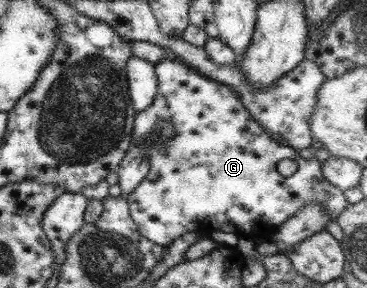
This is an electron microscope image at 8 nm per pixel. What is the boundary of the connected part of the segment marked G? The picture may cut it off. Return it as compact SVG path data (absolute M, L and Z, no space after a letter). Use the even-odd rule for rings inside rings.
M174 57L162 58L160 62L154 64L154 72L157 80L156 92L152 102L139 113L134 116L134 122L132 122L131 132L131 146L135 146L138 149L139 157L148 163L149 169L147 175L142 179L142 182L138 183L138 186L131 190L130 194L126 194L125 199L128 203L129 215L134 221L140 236L158 246L167 246L175 238L178 238L184 233L201 233L209 234L211 231L228 232L228 234L235 234L237 238L248 238L251 240L262 239L267 240L272 234L277 231L277 228L287 219L292 218L303 206L309 204L309 202L315 202L319 206L323 206L325 210L325 216L331 221L347 207L347 200L343 195L343 191L335 186L332 186L329 182L326 182L322 178L320 170L321 162L314 158L312 155L305 155L297 152L292 147L283 146L278 144L277 141L270 138L270 135L265 131L258 122L254 122L254 118L250 118L248 111L242 106L239 98L235 93L227 87L225 84L217 83L204 75L201 75L196 70L191 71L190 67ZM284 158L290 158L297 164L296 171L288 176L283 177L279 175L275 169L276 163Z

